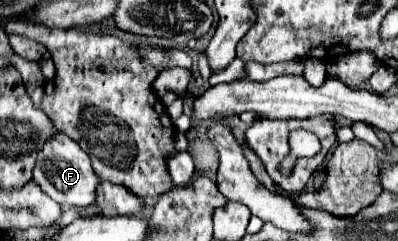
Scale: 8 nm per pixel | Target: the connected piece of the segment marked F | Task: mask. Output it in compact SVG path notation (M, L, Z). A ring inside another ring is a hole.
M58 133L54 135L54 139L50 141L56 141L56 159L52 161L38 161L36 169L34 169L34 181L42 187L42 191L46 195L50 195L50 199L54 199L56 203L60 203L62 207L88 207L90 203L96 201L96 187L98 187L98 177L96 173L92 171L92 165L90 165L90 157L86 151L82 151L82 147L78 143L74 143L70 137L66 137L64 133Z

